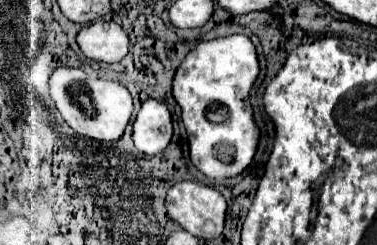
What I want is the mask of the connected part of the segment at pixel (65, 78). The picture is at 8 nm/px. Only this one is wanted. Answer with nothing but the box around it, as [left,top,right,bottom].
[49,68,133,142]

